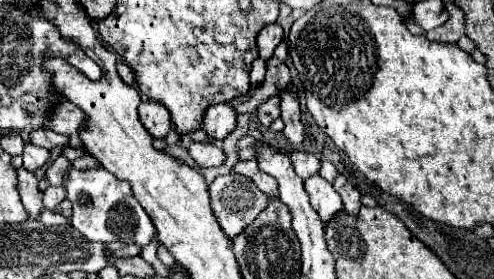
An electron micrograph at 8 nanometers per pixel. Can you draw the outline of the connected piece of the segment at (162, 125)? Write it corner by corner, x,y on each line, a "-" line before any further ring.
142,100
138,106
140,122
150,132
152,138
164,138
170,132
170,112
164,110
162,104
156,104
152,100

